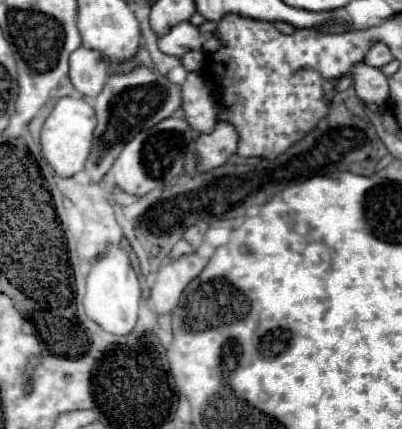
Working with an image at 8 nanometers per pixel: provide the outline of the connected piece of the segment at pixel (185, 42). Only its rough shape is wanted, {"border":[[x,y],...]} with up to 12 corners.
{"border":[[191,23],[159,37],[159,49],[173,57],[187,51],[217,51],[219,39]]}

